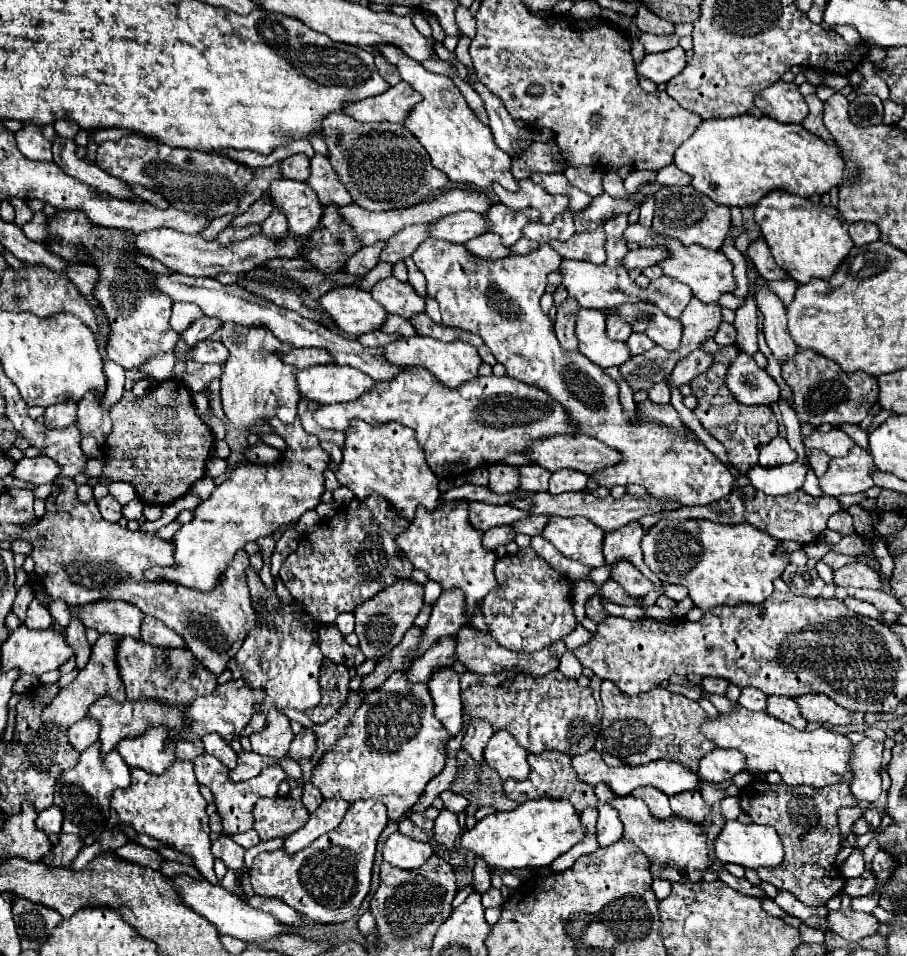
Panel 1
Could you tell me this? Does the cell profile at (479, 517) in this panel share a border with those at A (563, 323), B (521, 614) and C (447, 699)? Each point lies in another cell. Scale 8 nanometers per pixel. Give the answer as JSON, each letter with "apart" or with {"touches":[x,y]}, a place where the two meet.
{"A":"apart","B":"apart","C":"apart"}

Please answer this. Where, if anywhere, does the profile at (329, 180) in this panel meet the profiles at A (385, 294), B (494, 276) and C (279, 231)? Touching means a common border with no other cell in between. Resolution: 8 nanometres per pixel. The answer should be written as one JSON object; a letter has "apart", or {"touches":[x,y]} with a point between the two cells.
{"A":"apart","B":"apart","C":"apart"}

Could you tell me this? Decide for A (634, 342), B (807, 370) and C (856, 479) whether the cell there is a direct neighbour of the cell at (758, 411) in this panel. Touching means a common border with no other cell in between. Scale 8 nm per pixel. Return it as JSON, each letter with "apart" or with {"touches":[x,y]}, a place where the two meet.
{"A":"apart","B":"apart","C":"apart"}

